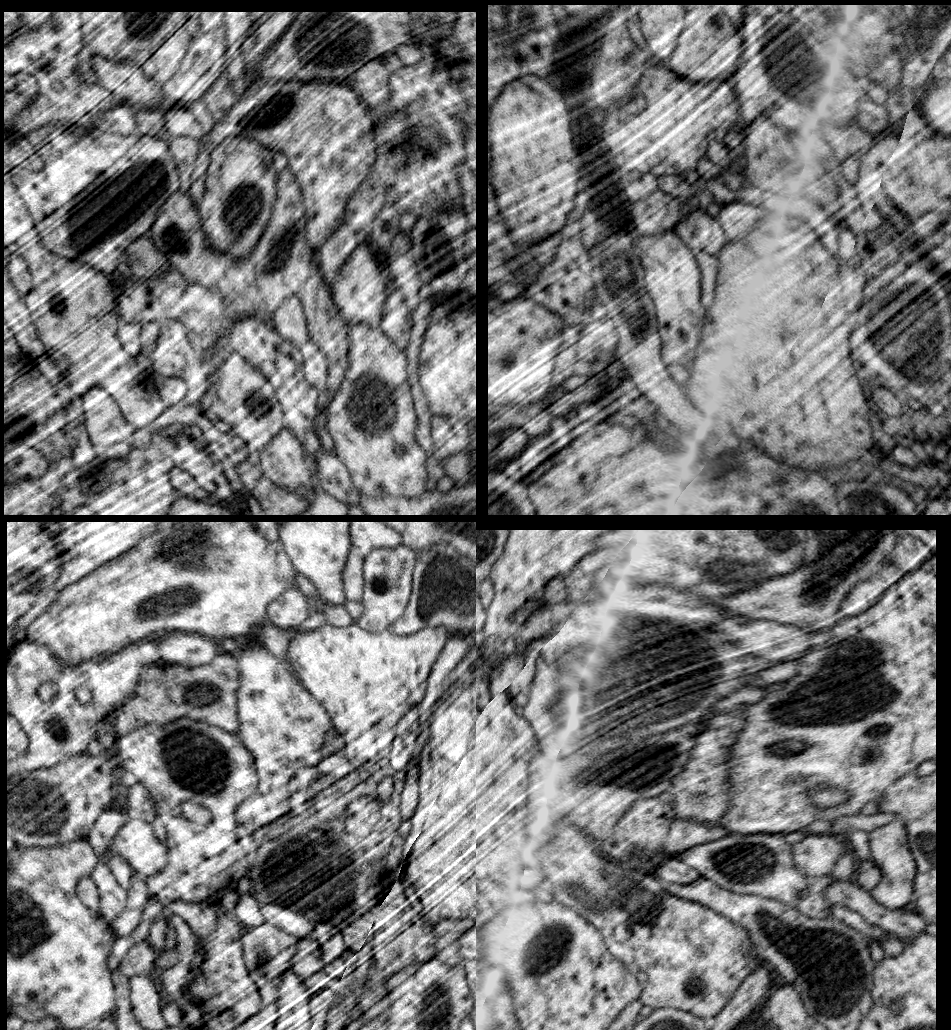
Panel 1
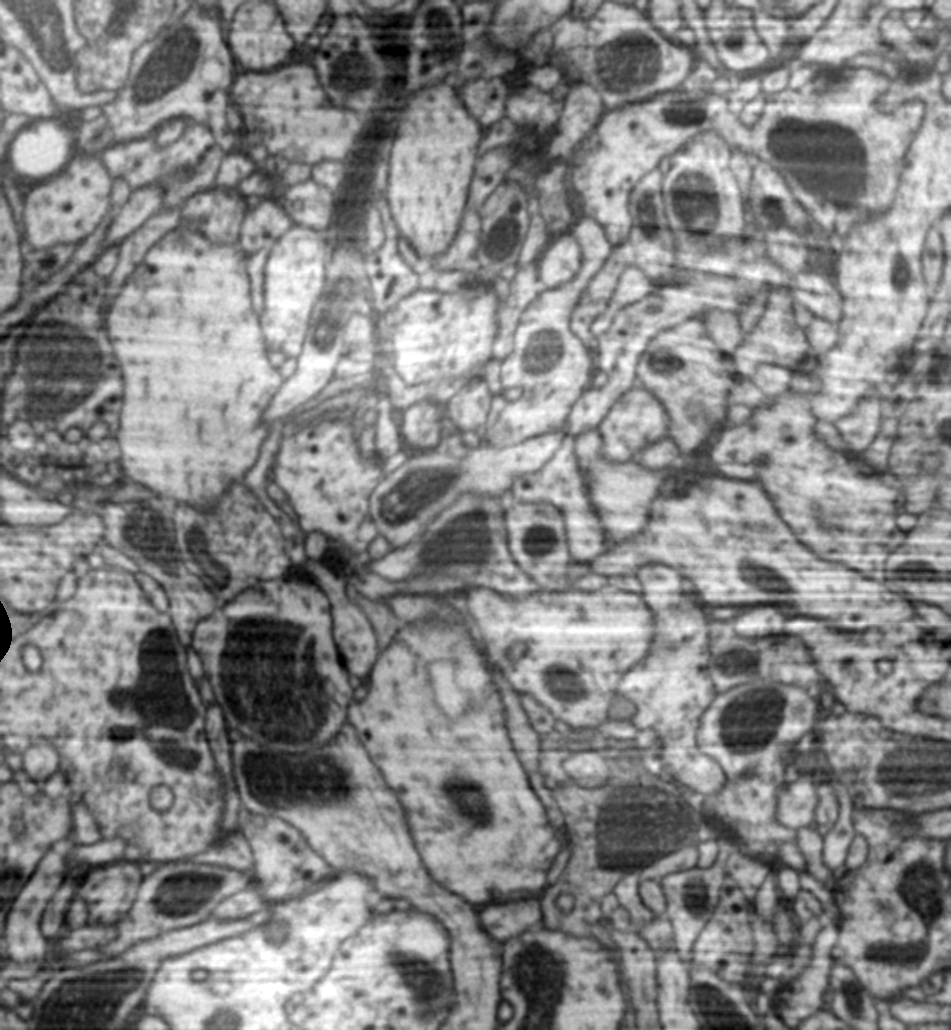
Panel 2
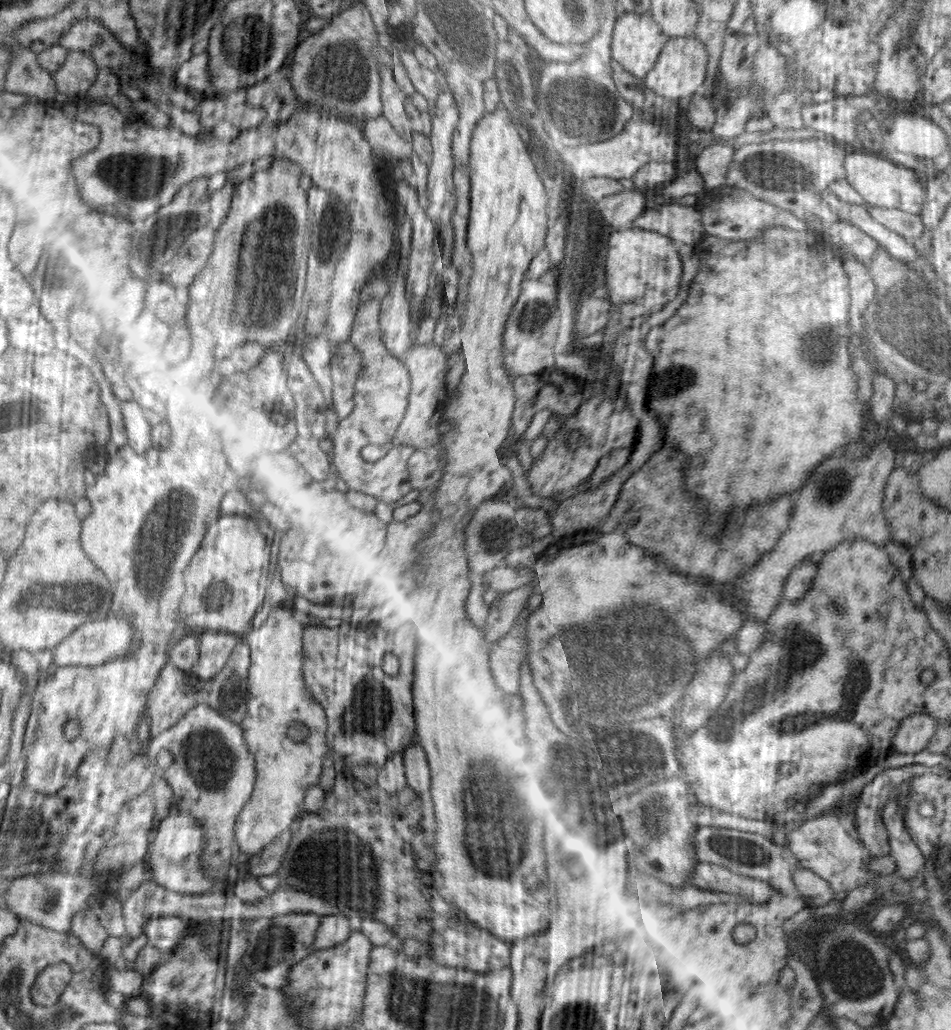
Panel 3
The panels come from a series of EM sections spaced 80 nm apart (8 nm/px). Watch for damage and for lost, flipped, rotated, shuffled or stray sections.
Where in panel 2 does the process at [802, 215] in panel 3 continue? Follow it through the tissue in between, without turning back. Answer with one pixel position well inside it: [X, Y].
[192, 162]

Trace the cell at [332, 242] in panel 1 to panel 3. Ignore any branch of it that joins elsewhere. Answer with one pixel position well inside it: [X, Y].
[381, 404]

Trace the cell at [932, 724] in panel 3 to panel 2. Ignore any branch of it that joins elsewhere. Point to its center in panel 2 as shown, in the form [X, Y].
[39, 760]

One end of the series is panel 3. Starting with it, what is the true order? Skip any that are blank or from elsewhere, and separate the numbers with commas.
3, 2, 1

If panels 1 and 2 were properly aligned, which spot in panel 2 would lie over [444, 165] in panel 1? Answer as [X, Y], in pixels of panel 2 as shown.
[505, 170]

